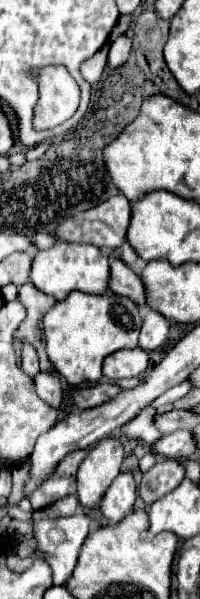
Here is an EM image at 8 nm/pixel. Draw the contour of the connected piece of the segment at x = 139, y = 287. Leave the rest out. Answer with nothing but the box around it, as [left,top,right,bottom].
[109,255,145,307]

